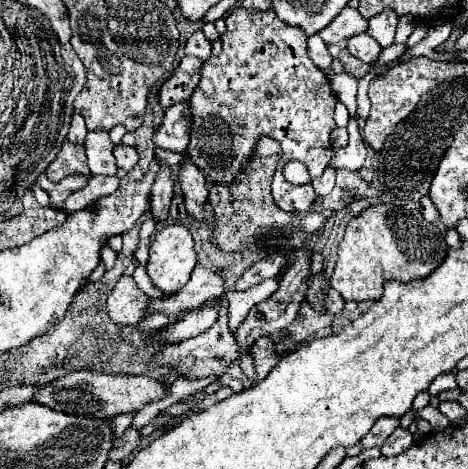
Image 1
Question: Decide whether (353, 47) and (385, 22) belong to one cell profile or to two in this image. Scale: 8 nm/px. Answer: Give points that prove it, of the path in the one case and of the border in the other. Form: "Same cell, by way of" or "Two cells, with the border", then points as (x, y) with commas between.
Two cells, with the border (367, 32), (383, 48)

